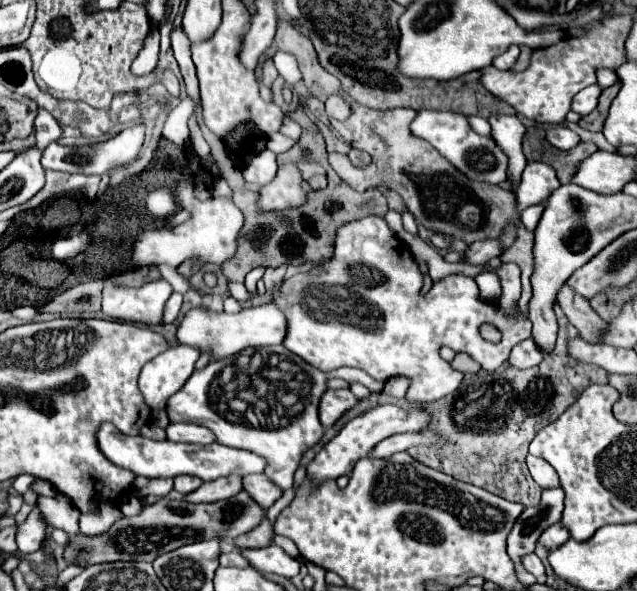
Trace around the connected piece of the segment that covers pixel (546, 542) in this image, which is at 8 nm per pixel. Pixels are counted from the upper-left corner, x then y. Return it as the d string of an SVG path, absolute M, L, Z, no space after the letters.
M555 524L551 528L547 528L541 536L539 536L539 544L545 546L547 550L555 550L561 544L565 544L569 540L569 532L563 528L563 524Z

